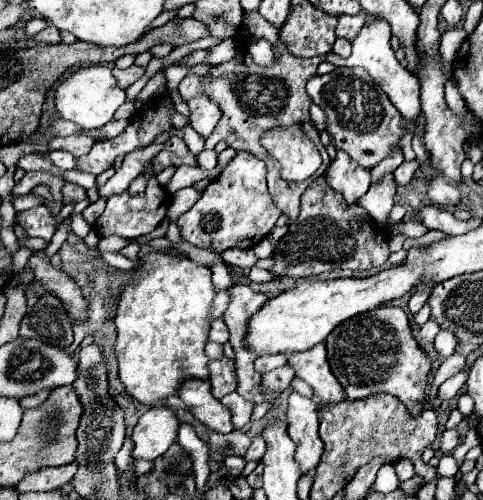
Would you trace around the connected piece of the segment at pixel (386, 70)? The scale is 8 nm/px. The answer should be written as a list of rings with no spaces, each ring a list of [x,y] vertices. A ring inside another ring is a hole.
[[[371,18],[367,20],[367,24],[363,26],[363,30],[359,32],[359,36],[353,40],[353,54],[347,59],[342,59],[333,52],[327,54],[327,62],[335,64],[337,67],[359,67],[363,68],[389,96],[391,104],[399,110],[399,114],[403,116],[403,120],[411,126],[417,126],[423,120],[423,112],[421,112],[421,104],[419,104],[419,78],[413,76],[411,72],[407,72],[399,60],[395,58],[395,52],[389,46],[391,40],[391,30],[389,24],[385,24],[385,20],[377,20]],[[367,32],[367,34],[361,34]]]

